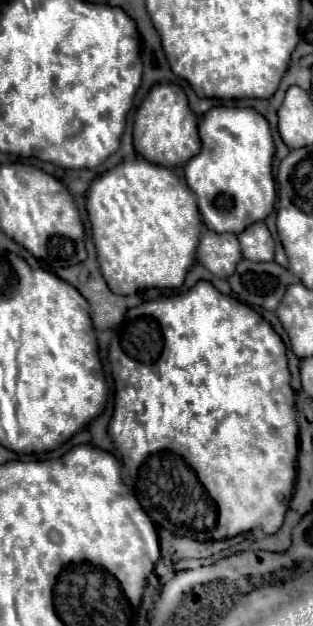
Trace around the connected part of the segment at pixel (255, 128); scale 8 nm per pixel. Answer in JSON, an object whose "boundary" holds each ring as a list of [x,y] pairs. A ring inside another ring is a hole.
{"boundary":[[[213,107],[199,121],[199,137],[201,151],[195,159],[189,159],[185,165],[185,179],[191,191],[197,195],[197,205],[203,215],[203,223],[217,233],[241,233],[247,225],[263,221],[269,217],[275,205],[275,179],[273,179],[273,137],[269,131],[269,123],[255,109],[239,109],[239,107]]]}

